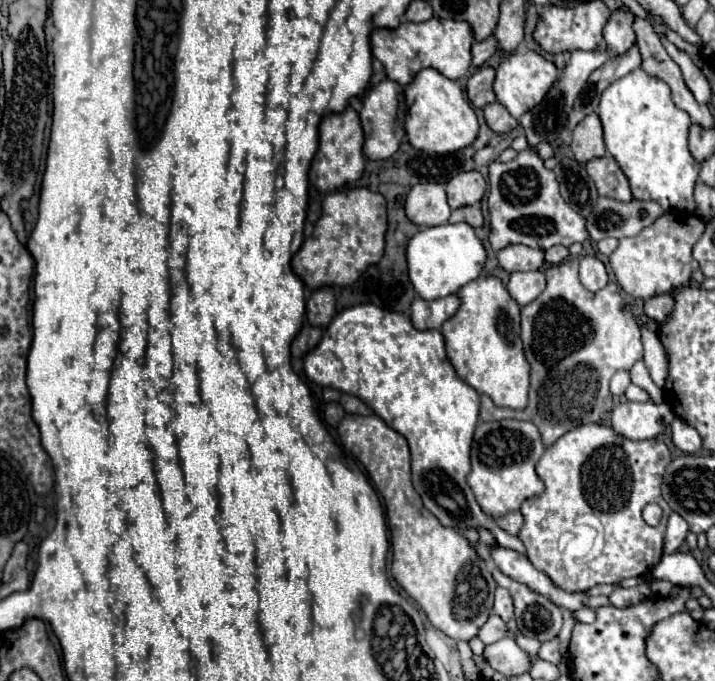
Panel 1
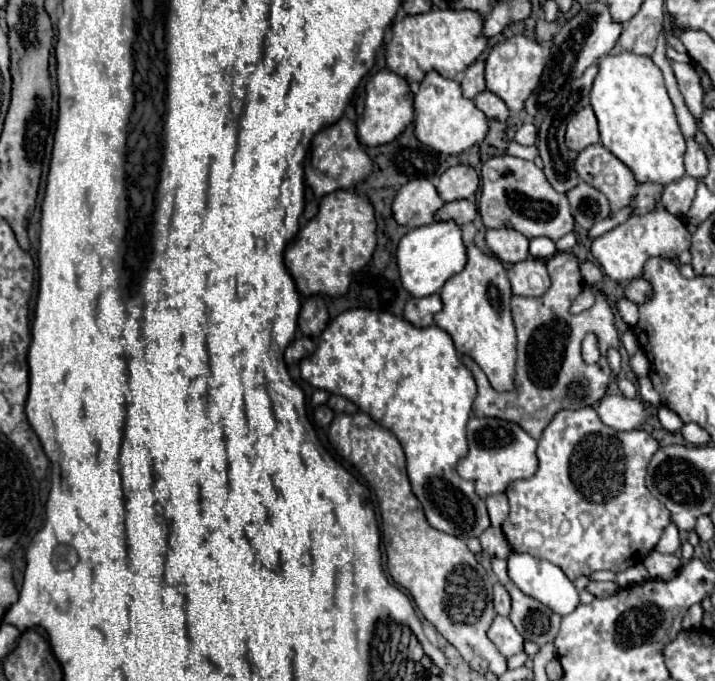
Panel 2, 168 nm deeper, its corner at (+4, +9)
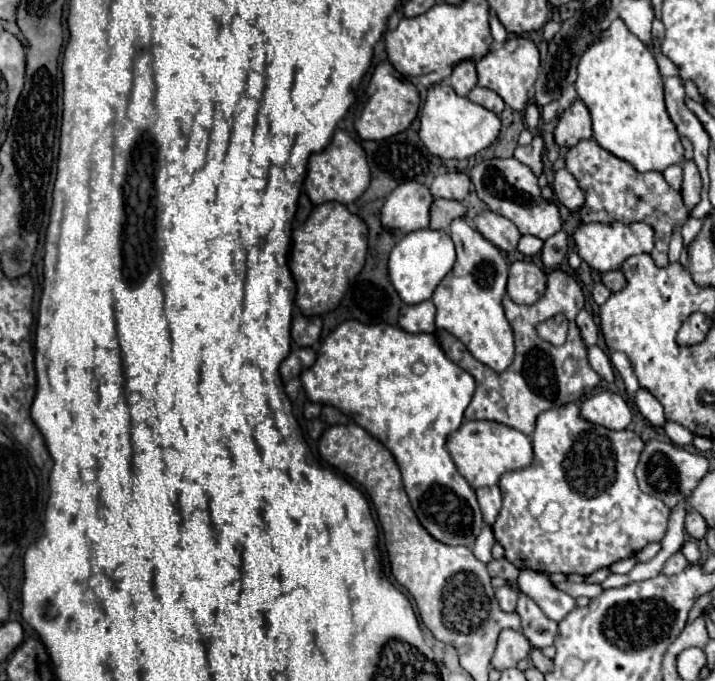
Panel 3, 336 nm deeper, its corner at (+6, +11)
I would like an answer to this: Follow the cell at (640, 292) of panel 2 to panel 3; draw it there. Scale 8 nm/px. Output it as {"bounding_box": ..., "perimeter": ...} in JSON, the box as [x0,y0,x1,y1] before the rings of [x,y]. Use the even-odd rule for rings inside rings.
{"bounding_box":[601,270,625,292],"perimeter":[[[609,270],[601,274],[601,282],[611,290],[611,292],[619,292],[625,286],[625,276],[619,270]]]}

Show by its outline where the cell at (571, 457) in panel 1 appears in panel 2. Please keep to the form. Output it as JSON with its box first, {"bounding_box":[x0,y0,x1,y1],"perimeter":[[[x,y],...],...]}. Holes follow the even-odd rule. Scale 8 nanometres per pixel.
{"bounding_box":[503,408,671,580],"perimeter":[[[593,408],[557,412],[539,438],[539,470],[535,476],[517,480],[507,488],[511,512],[503,522],[503,532],[511,548],[515,552],[527,552],[535,558],[549,560],[551,564],[563,568],[569,580],[591,576],[597,570],[623,572],[629,566],[643,562],[659,542],[663,528],[671,522],[669,510],[645,486],[647,462],[653,458],[655,450],[659,450],[659,444],[651,434],[645,430],[619,434],[617,430],[605,426]],[[583,512],[591,514],[589,524],[579,520]]]}

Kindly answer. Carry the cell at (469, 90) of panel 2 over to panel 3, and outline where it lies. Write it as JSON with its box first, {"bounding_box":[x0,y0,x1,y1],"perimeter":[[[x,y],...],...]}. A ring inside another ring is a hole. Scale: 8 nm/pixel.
{"bounding_box":[451,60,477,96],"perimeter":[[[471,60],[467,62],[461,62],[453,68],[453,74],[451,74],[451,88],[459,94],[459,96],[467,96],[471,88],[475,88],[477,84],[477,70],[475,70],[475,64]]]}

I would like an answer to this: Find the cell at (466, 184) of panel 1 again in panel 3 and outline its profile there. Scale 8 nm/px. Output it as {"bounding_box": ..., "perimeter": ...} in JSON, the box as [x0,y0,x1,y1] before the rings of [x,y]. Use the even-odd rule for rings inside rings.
{"bounding_box":[429,172,471,202],"perimeter":[[[443,172],[433,180],[429,190],[435,198],[449,198],[461,202],[471,192],[471,180],[467,174]]]}

